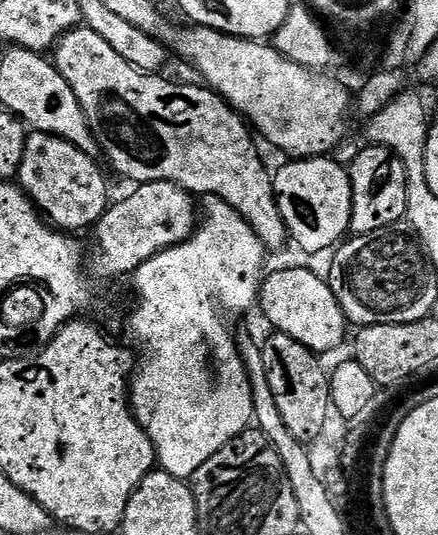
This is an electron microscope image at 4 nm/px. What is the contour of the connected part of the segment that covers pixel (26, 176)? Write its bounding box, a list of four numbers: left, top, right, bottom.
[18,132,110,231]

